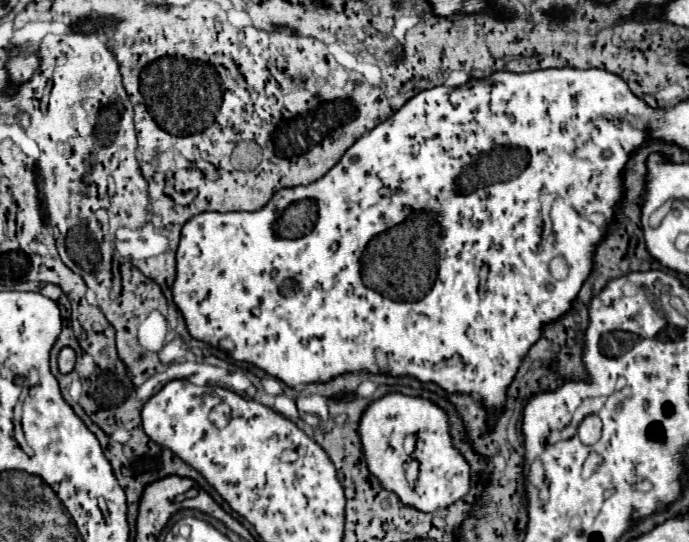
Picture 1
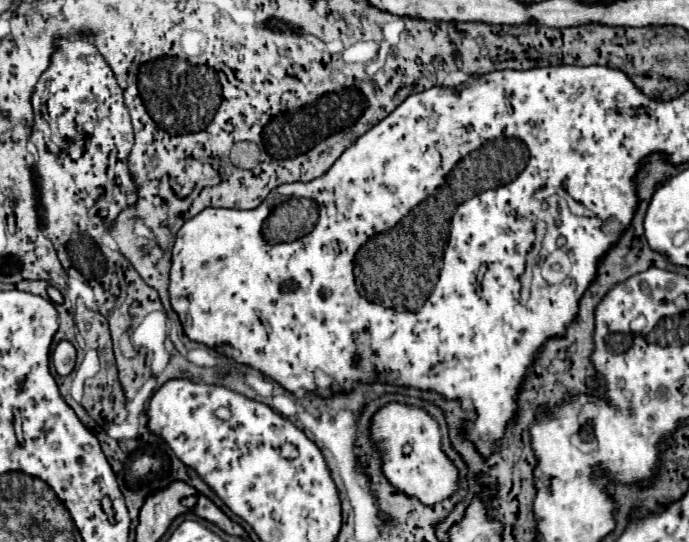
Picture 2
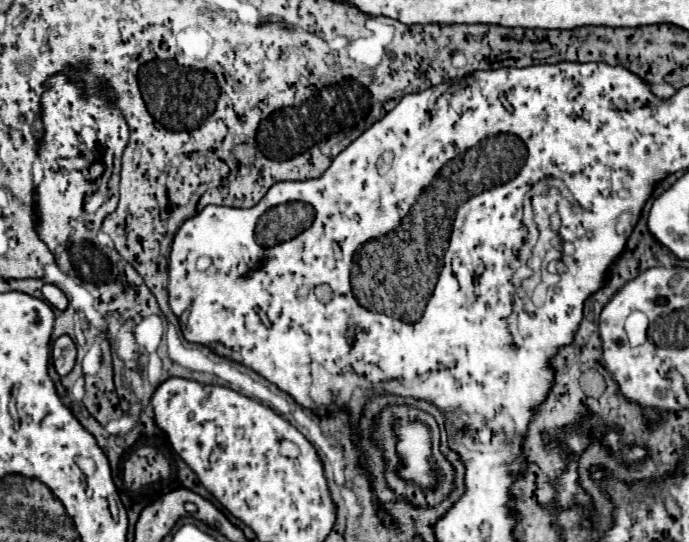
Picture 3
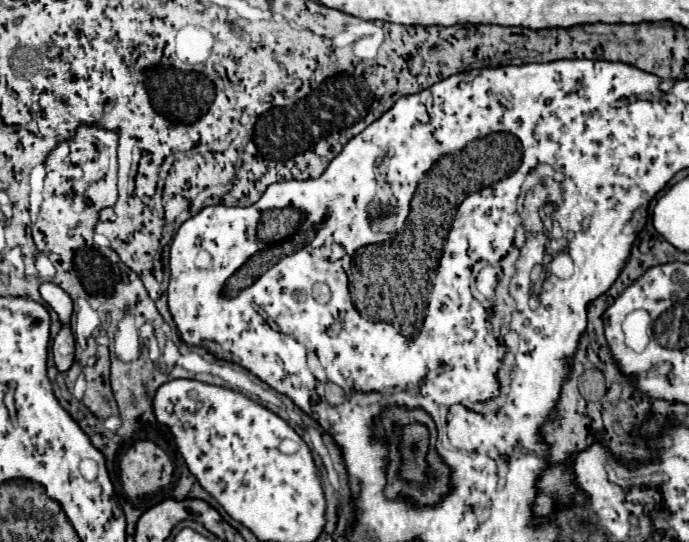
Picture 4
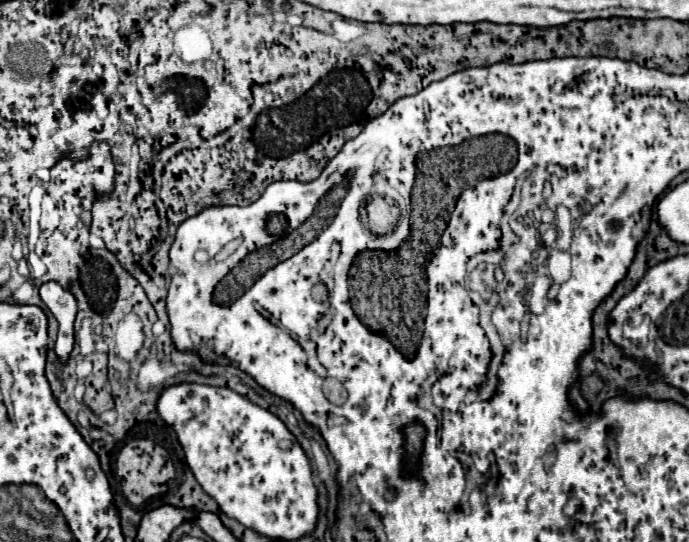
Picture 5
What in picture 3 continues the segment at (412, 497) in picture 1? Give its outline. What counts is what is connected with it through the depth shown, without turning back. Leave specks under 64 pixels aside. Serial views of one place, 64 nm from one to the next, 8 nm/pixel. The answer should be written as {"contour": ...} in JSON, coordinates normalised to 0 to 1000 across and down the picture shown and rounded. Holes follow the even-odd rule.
{"contour":[[[589,782],[589,786],[575,786],[578,801],[578,834],[583,841],[583,867],[581,878],[589,886],[601,886],[615,900],[627,900],[633,893],[633,875],[627,871],[627,856],[621,852],[624,841],[624,797],[615,782]]]}

